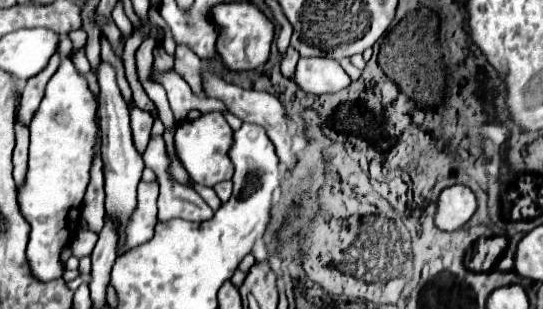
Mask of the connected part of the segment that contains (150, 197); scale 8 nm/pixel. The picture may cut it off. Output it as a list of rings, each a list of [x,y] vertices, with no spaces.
[[[157,182],[139,184],[135,214],[131,214],[131,222],[127,224],[127,242],[119,246],[119,256],[131,250],[133,246],[139,246],[153,238],[153,228],[157,220],[157,196],[159,196]]]

